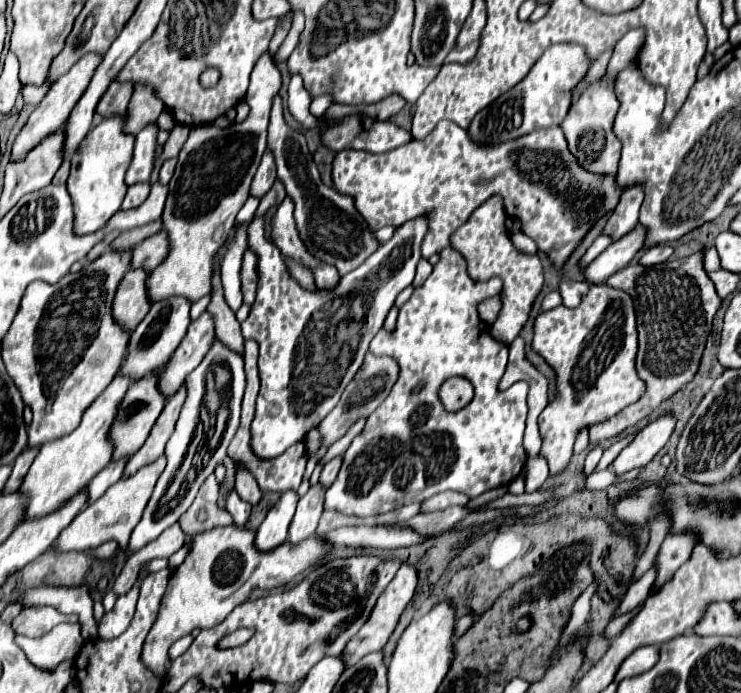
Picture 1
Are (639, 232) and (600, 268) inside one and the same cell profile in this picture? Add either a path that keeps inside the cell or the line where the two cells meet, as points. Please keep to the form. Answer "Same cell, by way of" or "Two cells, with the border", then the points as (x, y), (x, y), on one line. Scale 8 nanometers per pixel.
Same cell, by way of (623, 255)

